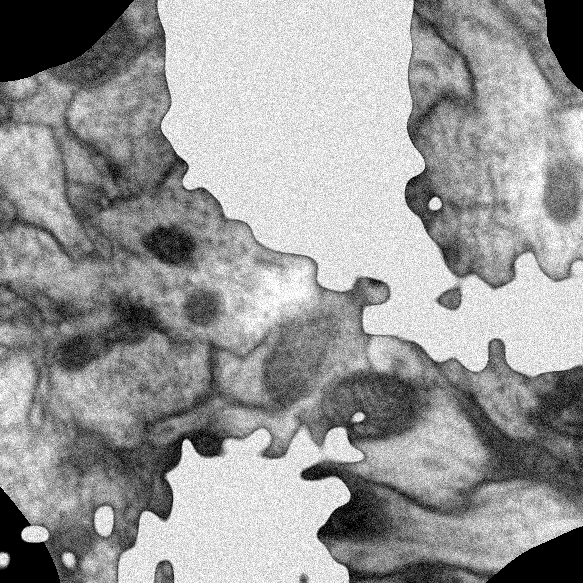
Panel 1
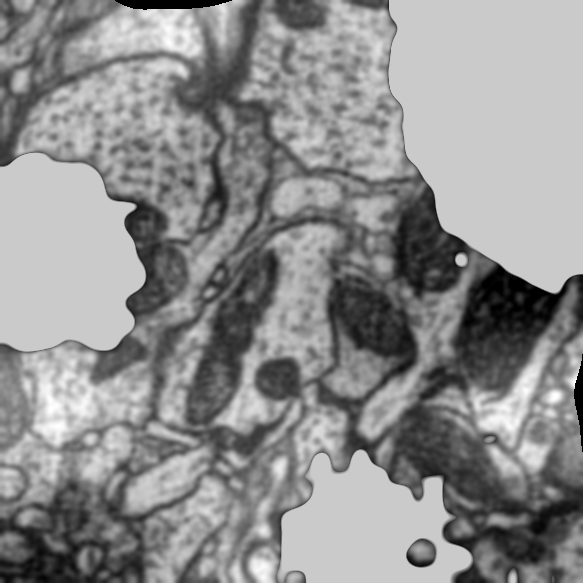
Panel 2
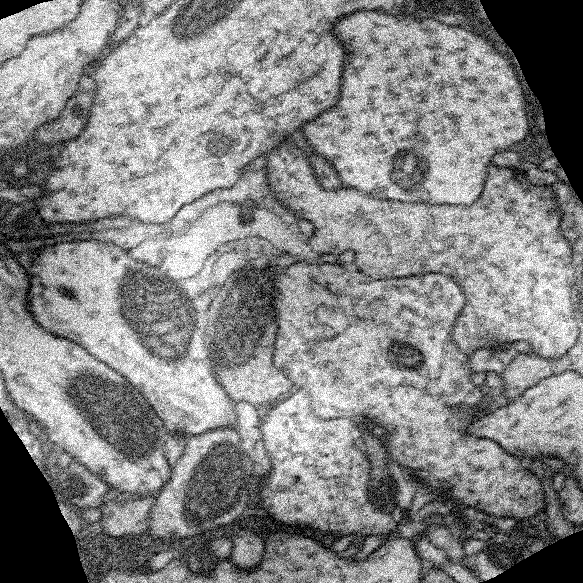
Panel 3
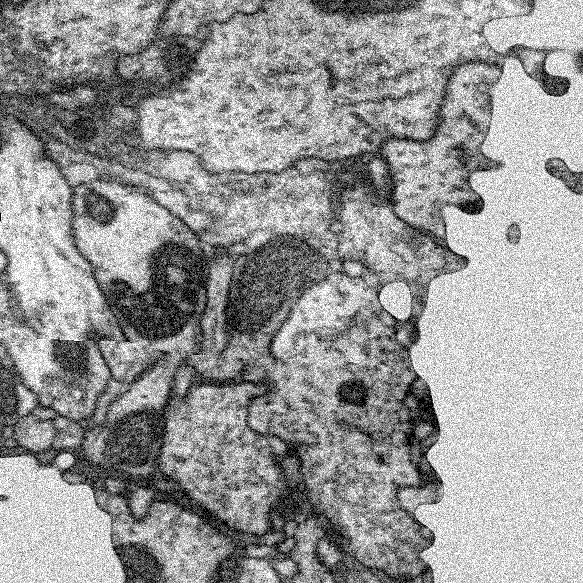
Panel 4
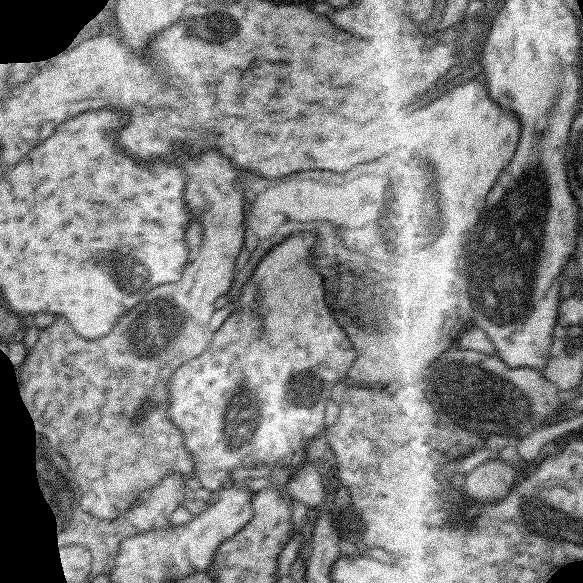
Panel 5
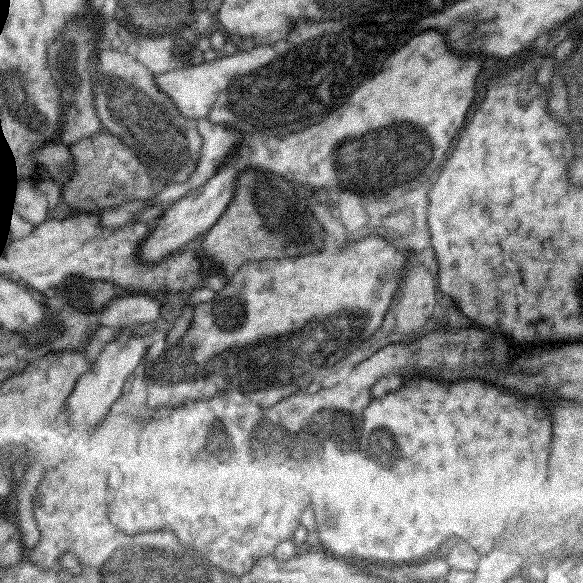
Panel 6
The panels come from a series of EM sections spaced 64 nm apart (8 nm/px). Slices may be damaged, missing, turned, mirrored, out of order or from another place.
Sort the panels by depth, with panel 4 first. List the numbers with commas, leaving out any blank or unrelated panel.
4, 3, 1, 5, 2, 6

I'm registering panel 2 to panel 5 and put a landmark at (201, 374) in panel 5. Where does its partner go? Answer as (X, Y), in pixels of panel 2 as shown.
(184, 338)

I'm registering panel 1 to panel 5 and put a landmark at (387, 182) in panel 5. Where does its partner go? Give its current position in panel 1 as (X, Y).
(412, 378)

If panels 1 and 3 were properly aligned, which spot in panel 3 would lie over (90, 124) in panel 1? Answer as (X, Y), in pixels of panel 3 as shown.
(548, 338)

